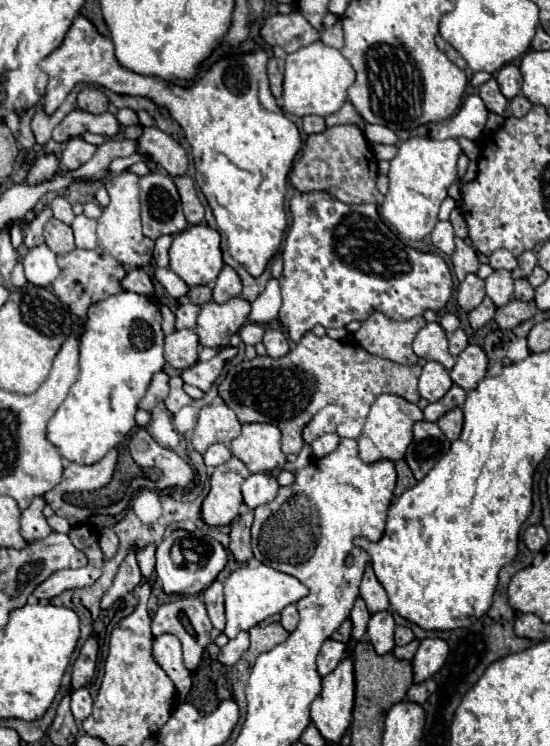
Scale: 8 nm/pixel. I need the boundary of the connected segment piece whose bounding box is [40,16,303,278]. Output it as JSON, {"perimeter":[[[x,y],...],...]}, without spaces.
{"perimeter":[[[78,16],[64,42],[48,54],[40,62],[40,70],[48,76],[48,86],[46,86],[46,96],[44,96],[44,110],[52,114],[64,98],[70,94],[70,90],[78,82],[92,82],[100,84],[112,92],[118,94],[130,94],[130,96],[146,96],[154,100],[156,104],[168,108],[172,118],[184,128],[186,140],[192,146],[192,156],[194,156],[194,166],[196,168],[195,180],[200,190],[204,192],[210,208],[216,219],[217,231],[222,238],[226,238],[230,256],[242,264],[254,278],[258,278],[270,258],[278,252],[280,242],[284,238],[284,230],[288,226],[286,222],[286,212],[284,212],[284,194],[286,194],[286,180],[288,172],[292,168],[294,158],[301,151],[303,140],[296,124],[284,116],[284,112],[278,108],[270,88],[268,88],[267,74],[268,54],[264,50],[250,52],[246,54],[232,54],[216,62],[198,82],[192,86],[168,86],[164,80],[154,78],[154,76],[140,76],[136,72],[130,72],[118,64],[114,58],[114,46],[110,38],[104,38],[98,34],[94,24],[86,20],[84,16]]]}

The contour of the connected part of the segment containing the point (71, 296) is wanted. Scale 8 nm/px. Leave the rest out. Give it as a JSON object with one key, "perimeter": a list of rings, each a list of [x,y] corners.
{"perimeter":[[[76,248],[64,256],[58,256],[58,266],[60,266],[60,276],[52,282],[54,294],[64,304],[70,306],[70,310],[80,318],[80,324],[84,324],[90,304],[122,292],[120,280],[124,278],[126,270],[112,256],[108,256],[102,248],[94,248],[94,250]]]}

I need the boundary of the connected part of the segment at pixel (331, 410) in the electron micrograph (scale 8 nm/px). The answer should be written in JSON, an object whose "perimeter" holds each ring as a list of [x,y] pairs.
{"perimeter":[[[324,406],[302,430],[302,438],[306,444],[312,444],[316,438],[320,438],[322,434],[328,432],[336,432],[336,426],[342,422],[344,418],[344,408],[340,406]]]}

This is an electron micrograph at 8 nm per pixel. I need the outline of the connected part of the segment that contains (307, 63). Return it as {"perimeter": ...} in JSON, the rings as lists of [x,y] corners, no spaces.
{"perimeter":[[[314,42],[286,56],[286,70],[283,78],[284,112],[294,116],[328,116],[340,110],[346,102],[346,90],[354,82],[354,68],[344,60],[340,50],[330,48],[322,42]]]}

